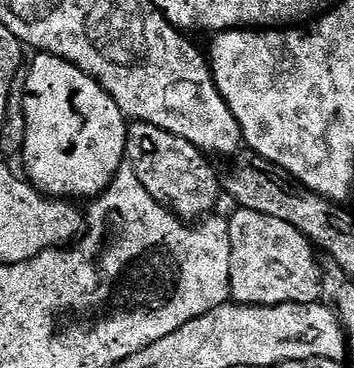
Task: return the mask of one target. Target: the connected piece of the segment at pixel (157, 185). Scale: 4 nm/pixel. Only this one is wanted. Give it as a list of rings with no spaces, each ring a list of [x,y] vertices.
[[[129,122],[128,140],[124,150],[126,161],[138,173],[138,181],[150,193],[150,197],[171,209],[177,216],[187,217],[192,221],[200,221],[211,216],[212,211],[222,199],[222,179],[216,176],[211,167],[209,156],[199,151],[190,141],[170,133],[166,129],[158,129],[158,125]]]

